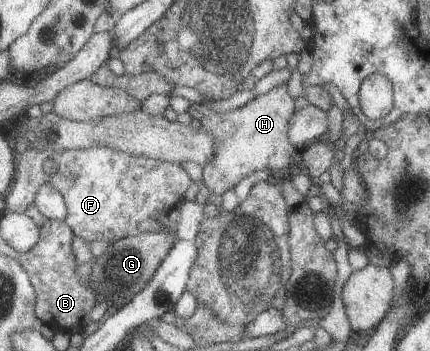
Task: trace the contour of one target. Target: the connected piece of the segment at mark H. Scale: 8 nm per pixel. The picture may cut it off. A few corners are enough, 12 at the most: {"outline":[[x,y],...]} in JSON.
{"outline":[[286,83],[235,111],[192,103],[218,144],[215,198],[243,177],[298,165]]}

